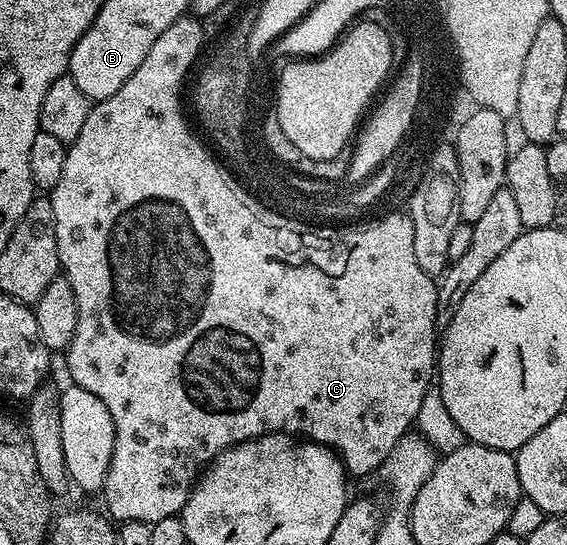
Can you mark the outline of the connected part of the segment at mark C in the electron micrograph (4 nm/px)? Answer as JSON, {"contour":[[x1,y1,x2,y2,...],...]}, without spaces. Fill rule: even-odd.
{"contour":[[183,17,176,20,168,29,164,29,164,33,160,33,156,45,152,45,148,57,144,57,140,69,136,69,136,73,132,73,132,77,128,79,125,85,112,97,95,102,91,106,88,121,84,121,84,129,80,129,80,137,76,137,76,141,67,146,64,173,60,173,60,181,48,195,52,205,54,220,56,221,58,261,61,270,64,272,64,278,72,285,74,296,76,297,76,309,78,310,76,333,72,337,70,346,64,352,66,367,70,370,69,382,75,387,100,397,100,401,104,401,104,405,108,405,108,413,112,413,112,421,116,429,116,445,112,455,112,465,108,469,104,496,106,495,106,507,110,510,111,517,118,519,117,522,119,524,148,523,153,525,165,519,175,518,188,501,190,492,193,491,194,485,198,482,200,476,223,451,229,451,241,443,260,439,263,436,275,433,285,432,287,436,301,437,303,440,319,443,324,447,330,448,331,451,340,456,342,462,346,465,347,472,351,476,370,475,373,471,375,474,382,464,386,462,394,446,415,426,415,419,420,412,420,405,421,401,424,400,425,391,430,388,436,379,436,352,440,346,438,283,435,282,431,275,424,273,424,269,420,269,420,265,416,261,414,230,412,229,412,221,409,214,382,215,374,219,378,227,368,225,367,231,322,230,318,231,318,235,310,235,310,230,293,231,286,227,277,227,276,225,265,223,261,217,254,215,254,210,244,201,247,192,240,186,239,180,211,154,207,144,191,128,191,132,186,128,186,119,182,116,182,86,187,82,188,77,186,77,186,74,188,76,191,74,192,68,199,62,200,56,204,51,202,27,197,22,201,23,197,18]]}

